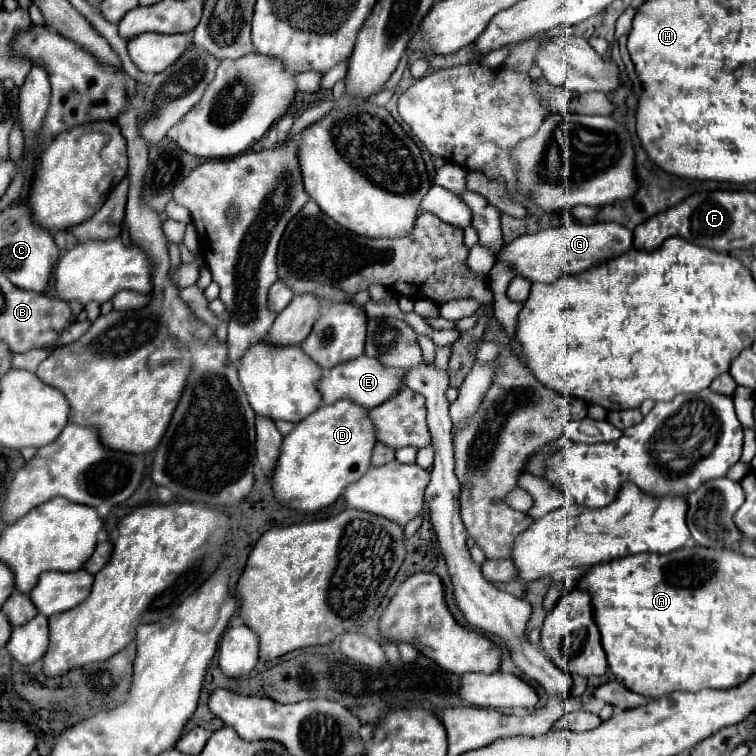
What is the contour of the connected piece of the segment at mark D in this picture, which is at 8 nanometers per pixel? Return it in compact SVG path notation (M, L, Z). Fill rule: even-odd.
M338 400L336 404L324 404L284 438L276 470L272 474L274 494L282 504L302 510L316 512L336 502L340 492L360 480L370 470L372 450L376 446L376 430L368 410L352 400Z

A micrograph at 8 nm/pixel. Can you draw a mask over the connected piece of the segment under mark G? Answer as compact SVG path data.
M570 222L558 228L540 230L536 234L524 234L510 244L504 244L498 252L498 260L506 266L512 266L516 276L524 276L530 282L552 284L564 274L576 274L588 270L604 260L616 258L628 250L632 250L632 230L616 222L594 222L580 224Z

